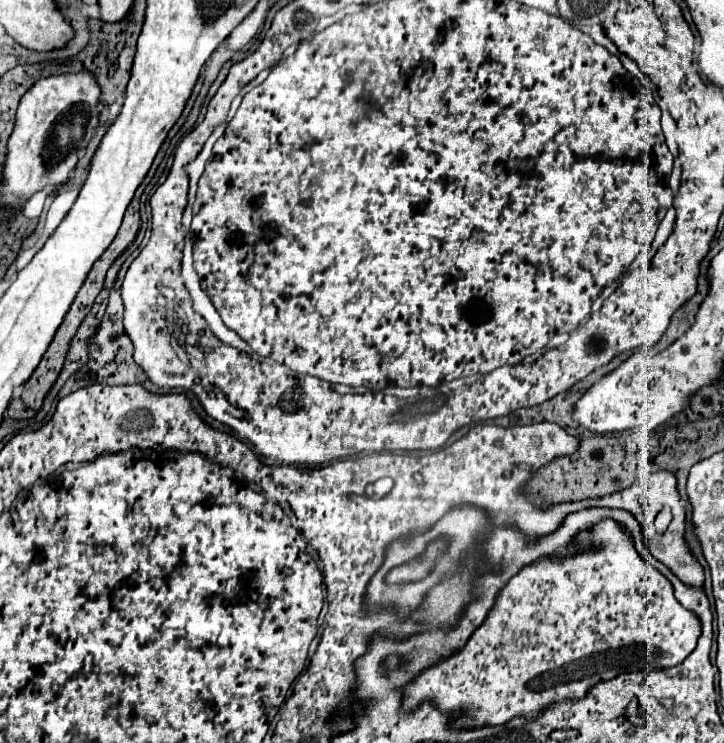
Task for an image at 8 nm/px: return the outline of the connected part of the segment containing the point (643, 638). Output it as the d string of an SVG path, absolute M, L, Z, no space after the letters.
M602 521L592 531L578 535L578 539L586 539L590 551L562 561L542 559L514 575L500 593L488 619L468 639L464 651L422 671L406 685L404 709L414 709L431 700L440 709L466 711L466 715L454 723L456 727L502 725L516 715L524 715L526 719L538 717L538 711L548 707L548 703L580 699L592 683L612 679L620 673L634 669L648 671L648 667L664 669L682 663L696 647L700 621L678 605L670 581L642 561L630 537L622 533L614 521Z

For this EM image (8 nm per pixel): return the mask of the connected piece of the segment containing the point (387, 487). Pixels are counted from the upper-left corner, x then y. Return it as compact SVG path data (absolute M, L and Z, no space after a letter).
M382 477L382 479L378 479L376 483L372 483L372 485L366 487L366 495L368 495L370 499L380 499L380 497L384 497L386 493L392 491L393 485L393 480L390 479L390 477Z

